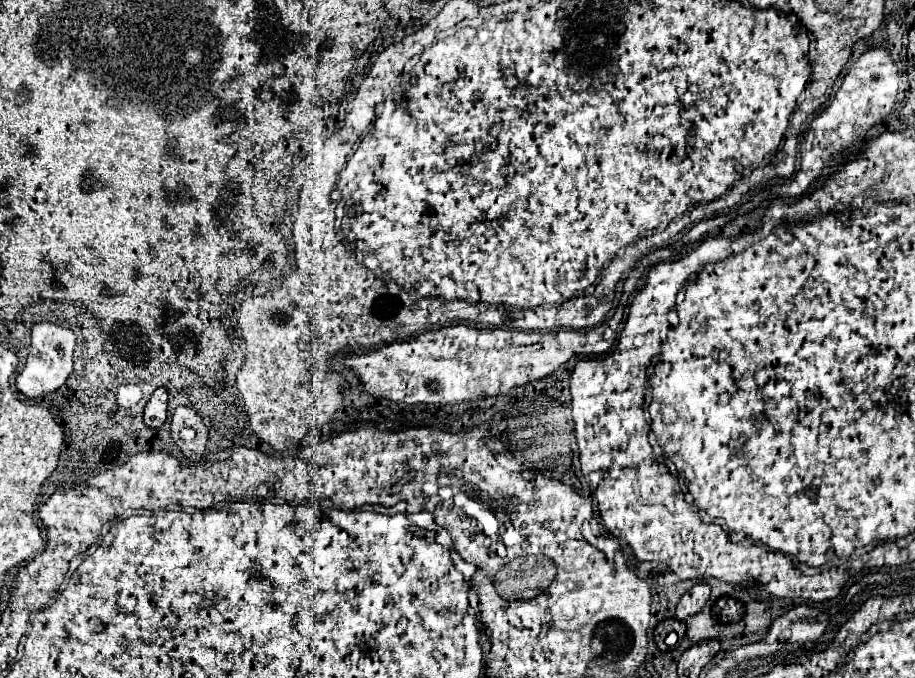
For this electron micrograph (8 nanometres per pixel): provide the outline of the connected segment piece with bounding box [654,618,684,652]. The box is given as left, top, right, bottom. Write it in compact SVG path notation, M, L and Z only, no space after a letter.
M668 618L668 620L662 620L656 628L654 628L654 640L656 640L656 646L664 652L664 650L670 650L666 644L664 644L664 638L670 634L670 632L676 632L678 638L682 640L684 638L684 622L676 620L676 618Z

